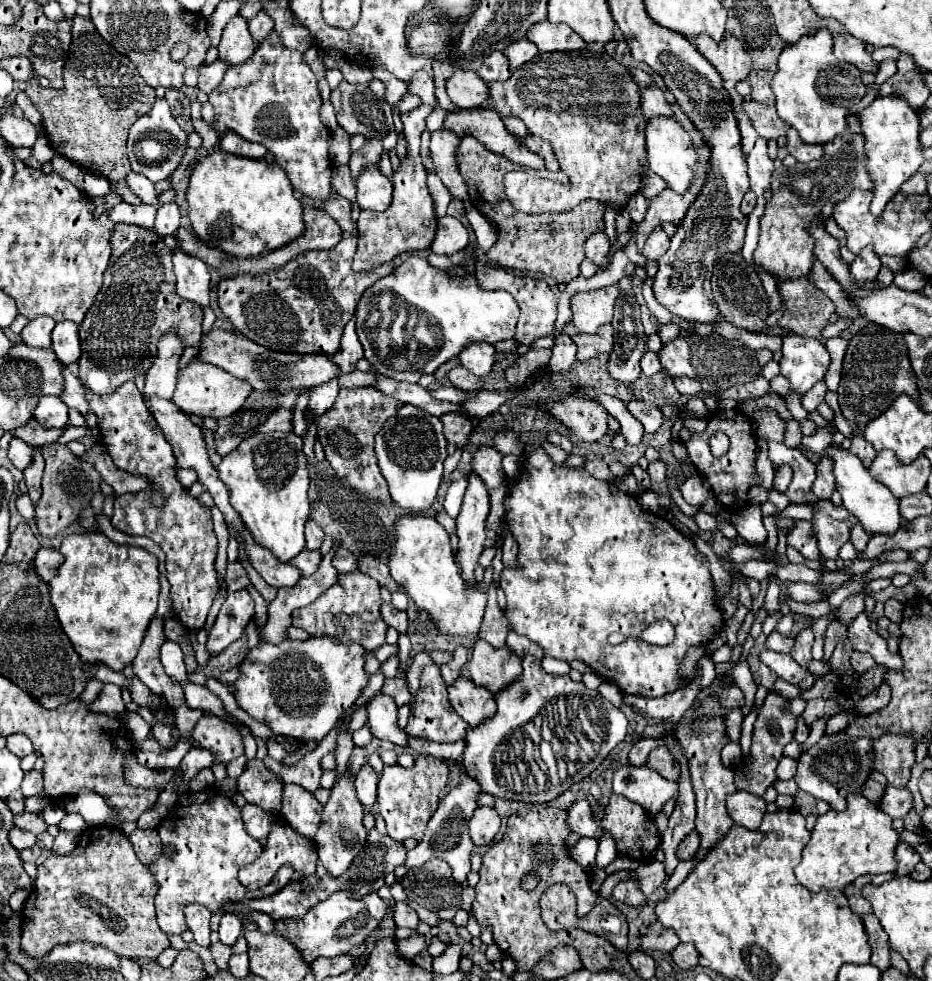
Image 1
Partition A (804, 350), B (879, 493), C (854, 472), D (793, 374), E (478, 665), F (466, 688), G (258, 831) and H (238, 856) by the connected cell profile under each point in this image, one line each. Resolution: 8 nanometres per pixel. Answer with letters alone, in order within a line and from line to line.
A D
B C
E
F
G
H

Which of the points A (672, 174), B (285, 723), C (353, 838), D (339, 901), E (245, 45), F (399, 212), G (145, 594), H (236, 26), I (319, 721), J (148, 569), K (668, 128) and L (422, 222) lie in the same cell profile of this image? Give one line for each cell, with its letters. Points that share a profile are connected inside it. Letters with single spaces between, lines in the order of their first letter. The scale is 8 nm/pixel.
A K
B I
C
D
E H
F L
G J

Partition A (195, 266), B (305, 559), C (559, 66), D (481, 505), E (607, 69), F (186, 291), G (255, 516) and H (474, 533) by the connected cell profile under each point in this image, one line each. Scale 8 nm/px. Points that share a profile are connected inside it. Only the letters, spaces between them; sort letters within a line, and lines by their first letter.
A F
B
C E
D H
G

